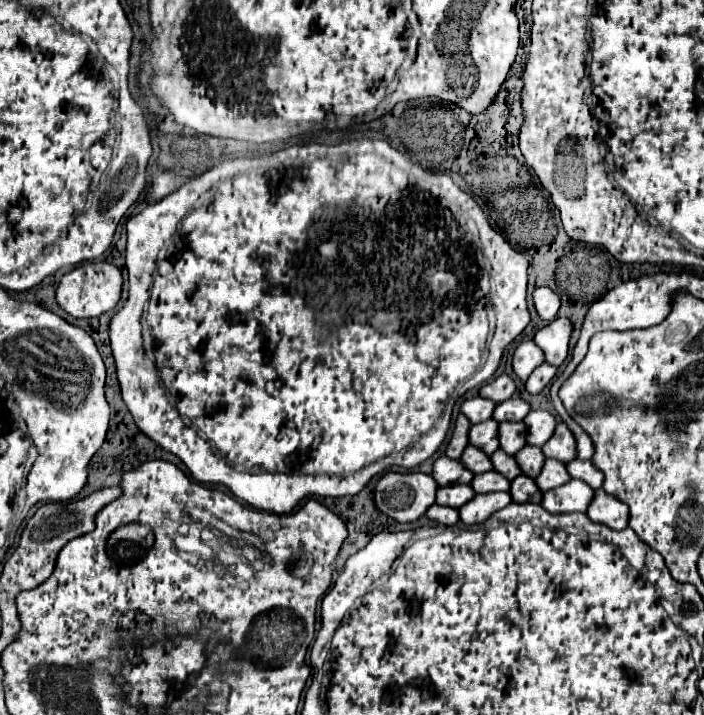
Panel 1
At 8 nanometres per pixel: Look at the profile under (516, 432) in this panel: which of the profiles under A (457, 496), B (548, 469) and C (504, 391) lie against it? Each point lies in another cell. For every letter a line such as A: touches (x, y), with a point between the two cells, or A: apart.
A: apart
B: apart
C: apart

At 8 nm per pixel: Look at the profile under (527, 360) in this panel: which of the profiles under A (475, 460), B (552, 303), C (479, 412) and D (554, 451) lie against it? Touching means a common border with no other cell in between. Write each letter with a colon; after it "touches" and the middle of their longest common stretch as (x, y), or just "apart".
A: apart
B: apart
C: apart
D: apart

